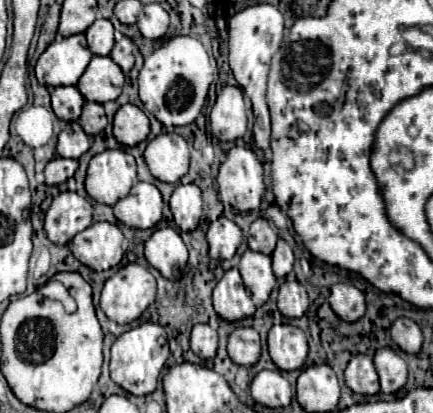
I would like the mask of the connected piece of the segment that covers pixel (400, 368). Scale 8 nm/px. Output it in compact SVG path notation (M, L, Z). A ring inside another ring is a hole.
M391 348L377 350L373 362L381 380L381 392L393 394L407 384L407 362Z

